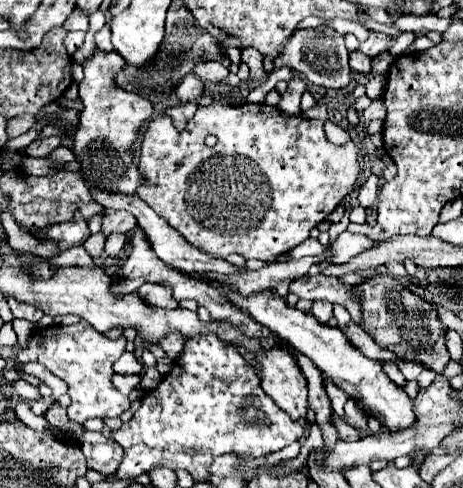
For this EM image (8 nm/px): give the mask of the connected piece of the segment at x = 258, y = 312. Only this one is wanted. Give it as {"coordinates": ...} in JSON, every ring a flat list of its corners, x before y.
{"coordinates":[[274,290,258,292,248,298,242,298,238,292,226,292,226,296,230,296,230,302,234,302,234,306,248,312,262,326,268,326,274,334,292,344,298,352,306,354,326,376,334,380,338,388,350,394,366,412,372,412,382,424,388,424,392,432,414,426,414,402,408,398,408,394,394,386,394,382,382,372,378,360,366,358,356,346,352,346,340,328,328,328,320,324,312,314,302,312,298,308,290,308,282,296,274,294]]}

